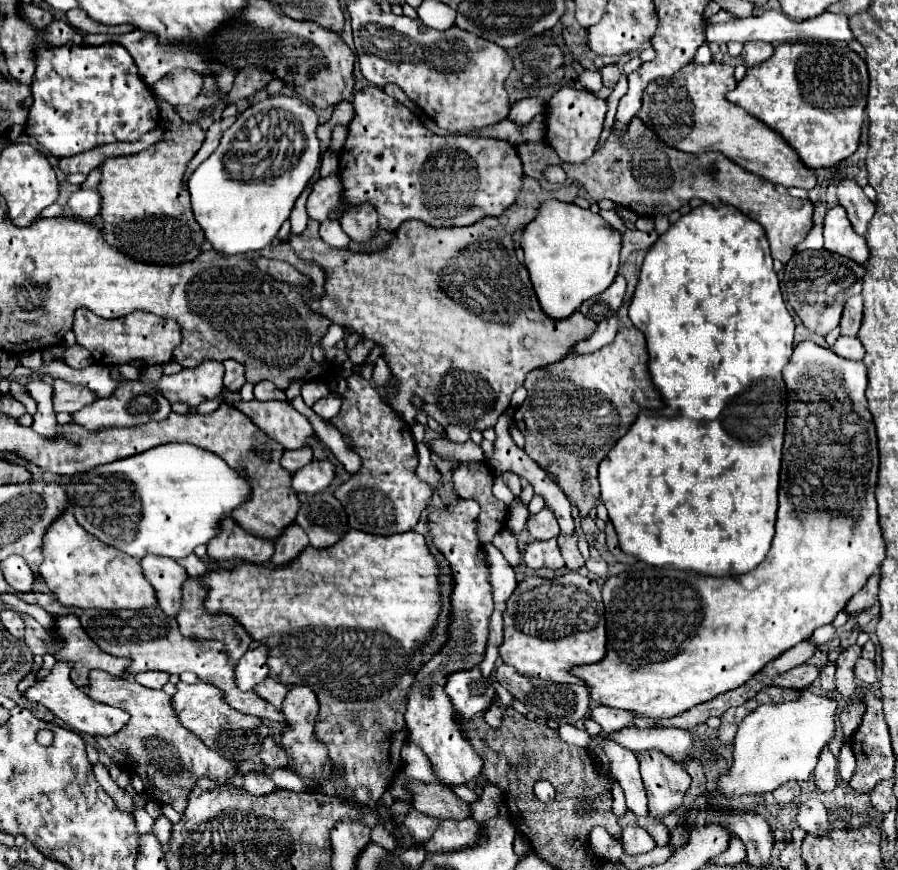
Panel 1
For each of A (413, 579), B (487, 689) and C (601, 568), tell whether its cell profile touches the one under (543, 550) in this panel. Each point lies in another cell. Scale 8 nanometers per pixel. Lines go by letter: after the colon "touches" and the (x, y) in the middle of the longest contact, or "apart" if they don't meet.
A: apart
B: apart
C: apart

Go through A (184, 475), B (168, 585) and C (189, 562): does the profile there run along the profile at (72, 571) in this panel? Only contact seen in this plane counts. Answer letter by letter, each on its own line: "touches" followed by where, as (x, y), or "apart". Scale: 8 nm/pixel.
A: touches (98, 539)
B: touches (149, 583)
C: apart

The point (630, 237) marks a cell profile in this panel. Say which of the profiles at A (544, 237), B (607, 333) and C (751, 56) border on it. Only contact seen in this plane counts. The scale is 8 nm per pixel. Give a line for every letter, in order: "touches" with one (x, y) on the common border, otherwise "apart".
A: touches (620, 251)
B: apart
C: apart

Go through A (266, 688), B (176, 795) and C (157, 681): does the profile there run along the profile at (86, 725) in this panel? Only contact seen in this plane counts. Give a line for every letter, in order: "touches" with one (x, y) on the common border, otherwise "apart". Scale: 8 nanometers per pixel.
A: apart
B: touches (108, 705)
C: apart

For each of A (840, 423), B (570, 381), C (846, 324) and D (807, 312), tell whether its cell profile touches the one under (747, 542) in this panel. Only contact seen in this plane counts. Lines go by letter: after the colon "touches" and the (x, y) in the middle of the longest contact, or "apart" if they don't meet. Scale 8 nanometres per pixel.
A: touches (778, 495)
B: touches (613, 447)
C: apart
D: touches (784, 298)

